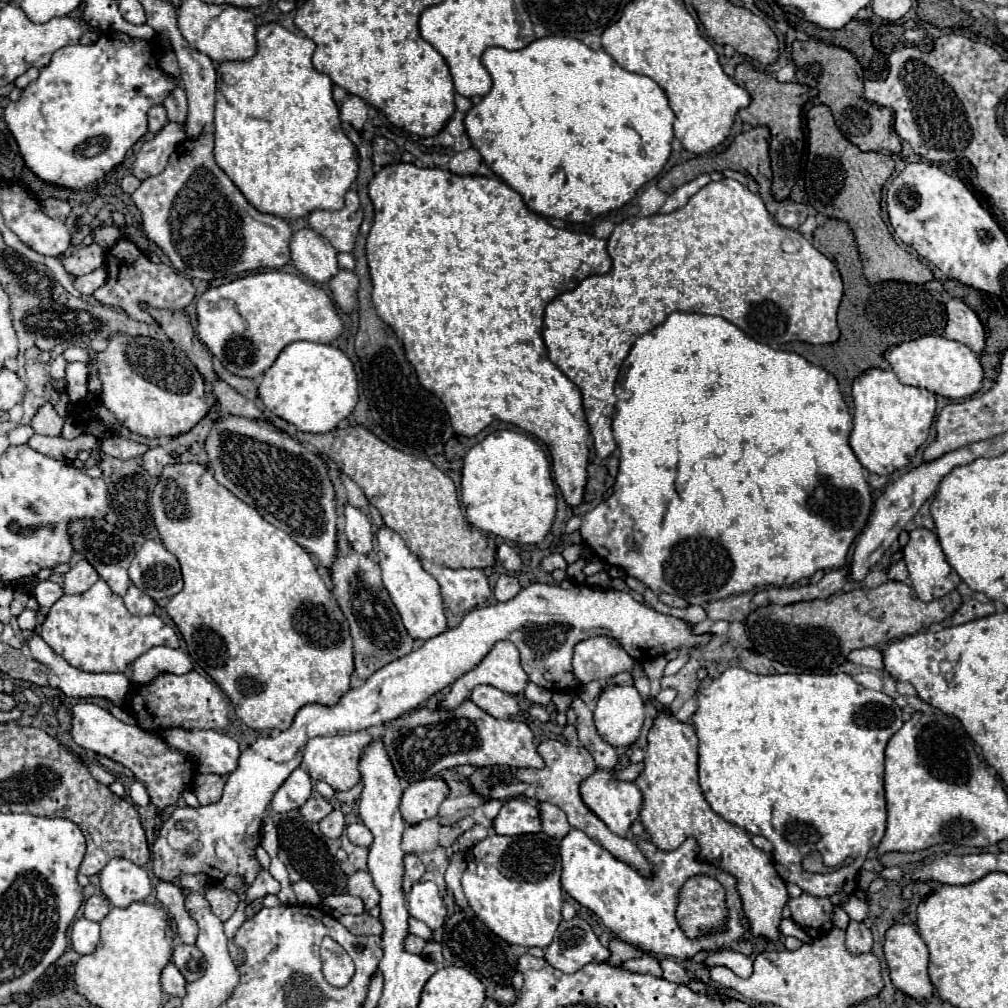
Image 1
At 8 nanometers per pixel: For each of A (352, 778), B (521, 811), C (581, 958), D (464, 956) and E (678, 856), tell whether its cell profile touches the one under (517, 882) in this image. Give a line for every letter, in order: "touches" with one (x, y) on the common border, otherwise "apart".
A: apart
B: touches (518, 834)
C: touches (553, 935)
D: touches (487, 926)
E: touches (561, 866)

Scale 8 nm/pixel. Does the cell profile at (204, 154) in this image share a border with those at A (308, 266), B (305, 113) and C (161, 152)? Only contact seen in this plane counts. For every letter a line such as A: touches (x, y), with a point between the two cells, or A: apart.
A: touches (289, 247)
B: touches (237, 186)
C: touches (167, 162)

